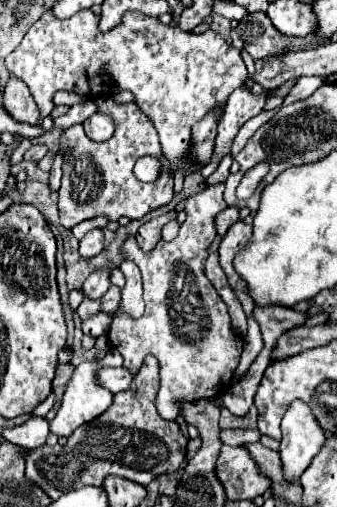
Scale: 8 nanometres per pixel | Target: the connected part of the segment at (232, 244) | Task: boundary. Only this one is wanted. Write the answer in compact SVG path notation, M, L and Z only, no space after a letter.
M237 221L229 227L229 231L225 233L221 245L219 245L219 263L227 275L227 281L231 287L245 291L245 283L241 279L237 279L237 271L233 269L233 257L245 247L247 239L251 237L251 225Z

